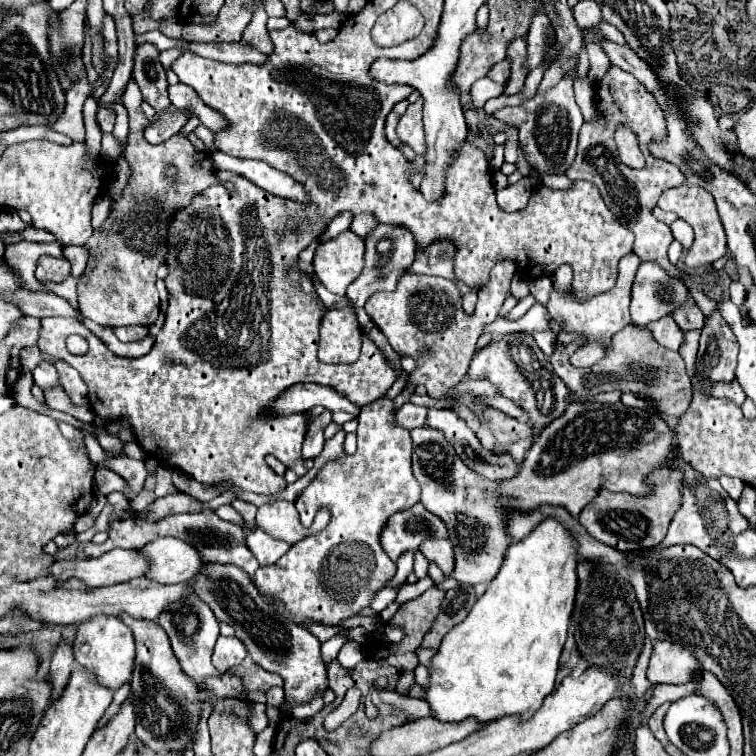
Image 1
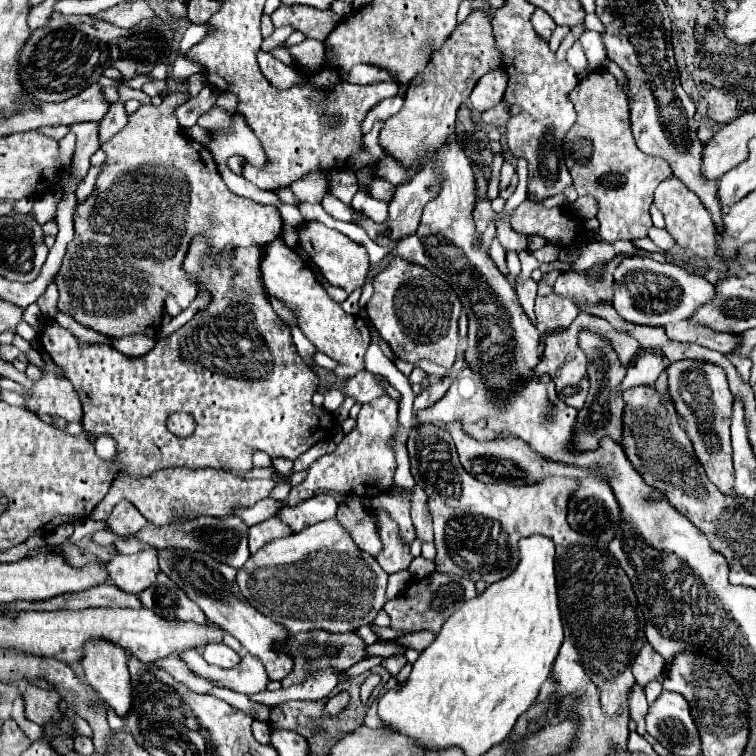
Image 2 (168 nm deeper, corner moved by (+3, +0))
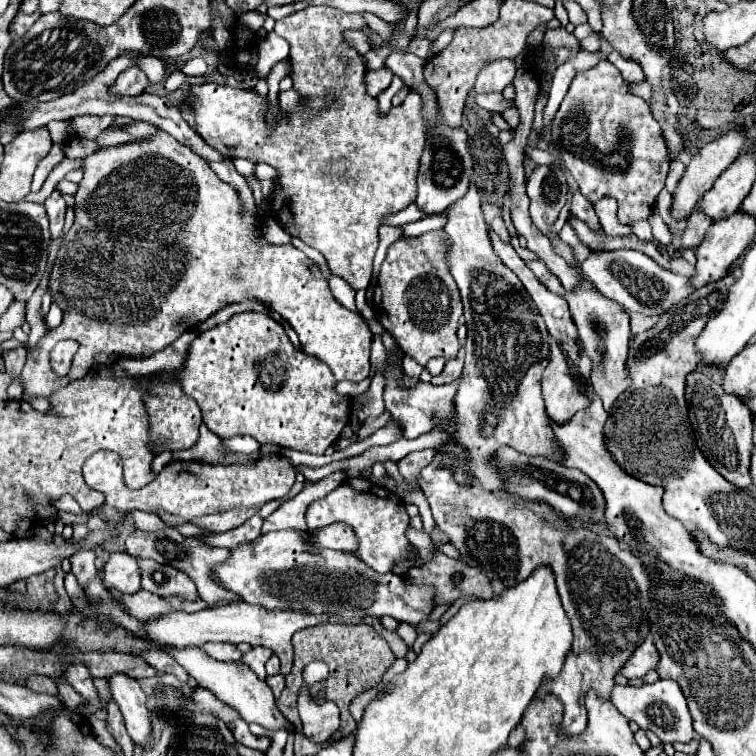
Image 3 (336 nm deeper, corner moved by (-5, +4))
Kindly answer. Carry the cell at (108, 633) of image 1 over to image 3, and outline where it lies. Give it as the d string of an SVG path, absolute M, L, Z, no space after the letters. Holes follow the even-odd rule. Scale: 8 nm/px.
M113 674L109 678L111 684L111 696L119 704L123 716L125 716L125 726L135 742L137 748L147 750L151 744L151 718L147 710L147 696L133 680L131 676L125 674Z

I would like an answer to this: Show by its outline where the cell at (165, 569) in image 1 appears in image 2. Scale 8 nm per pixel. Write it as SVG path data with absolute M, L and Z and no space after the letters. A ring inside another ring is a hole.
M141 550L135 554L117 554L107 562L111 580L125 592L141 594L151 588L159 574L157 550Z

